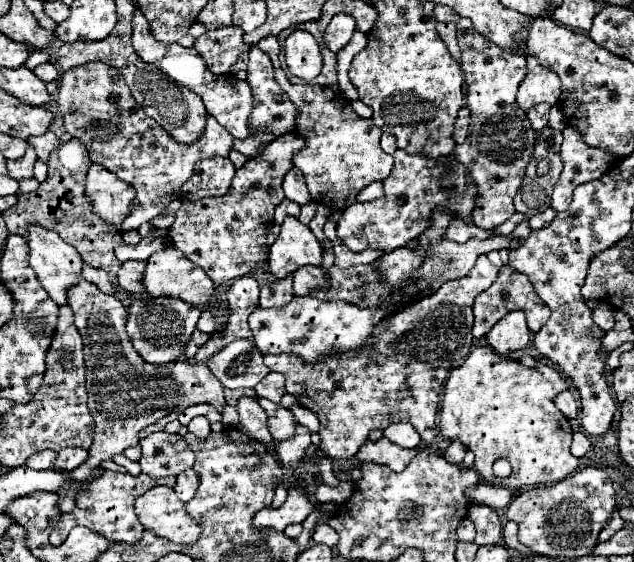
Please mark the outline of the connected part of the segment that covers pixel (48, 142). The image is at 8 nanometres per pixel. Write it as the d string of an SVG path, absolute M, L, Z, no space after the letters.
M44 132L44 134L40 134L40 136L30 136L28 140L26 140L34 150L36 150L36 154L38 154L38 158L40 160L48 160L48 154L60 144L58 142L58 138L56 138L56 134L54 132Z

